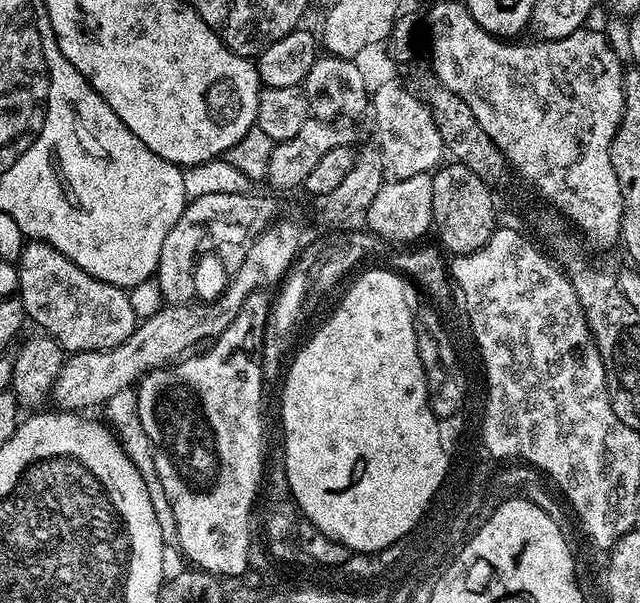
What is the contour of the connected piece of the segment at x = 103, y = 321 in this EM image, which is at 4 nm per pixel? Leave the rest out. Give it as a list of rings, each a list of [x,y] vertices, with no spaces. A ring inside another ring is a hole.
[[[29,241],[16,267],[25,315],[33,319],[39,329],[56,338],[67,353],[111,351],[135,331],[138,319],[127,291],[90,276],[53,246]]]

